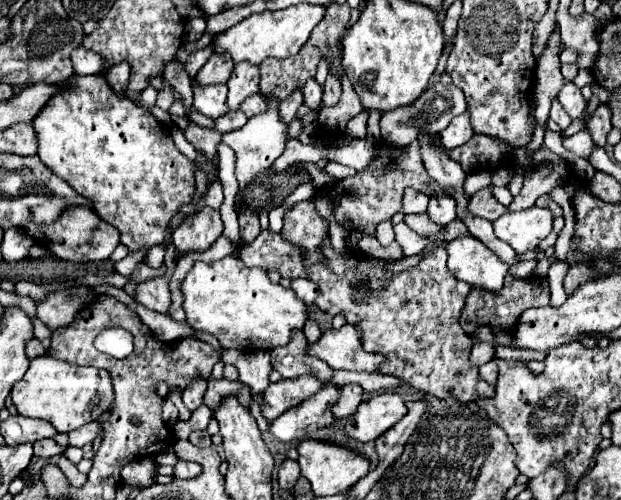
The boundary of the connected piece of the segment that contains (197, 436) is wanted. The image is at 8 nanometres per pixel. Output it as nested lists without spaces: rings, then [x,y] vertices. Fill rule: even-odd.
[[[193,431],[188,440],[197,447],[208,448],[210,445],[212,446],[211,437],[206,431]]]

